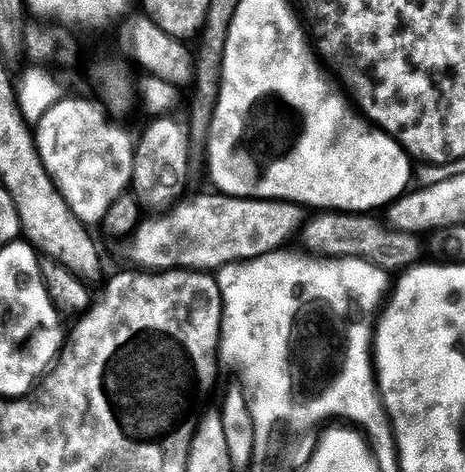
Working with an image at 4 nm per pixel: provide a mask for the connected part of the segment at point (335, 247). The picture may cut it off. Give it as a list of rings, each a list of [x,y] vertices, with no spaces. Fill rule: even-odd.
[[[322,211],[317,215],[311,216],[307,220],[301,234],[300,241],[306,244],[305,252],[315,257],[355,257],[361,261],[367,261],[384,270],[387,275],[398,275],[407,269],[413,269],[415,265],[423,260],[422,249],[424,253],[424,245],[422,245],[417,236],[413,233],[405,233],[404,231],[396,231],[385,220],[379,219],[377,216],[367,215],[364,213],[343,213],[341,211]]]

